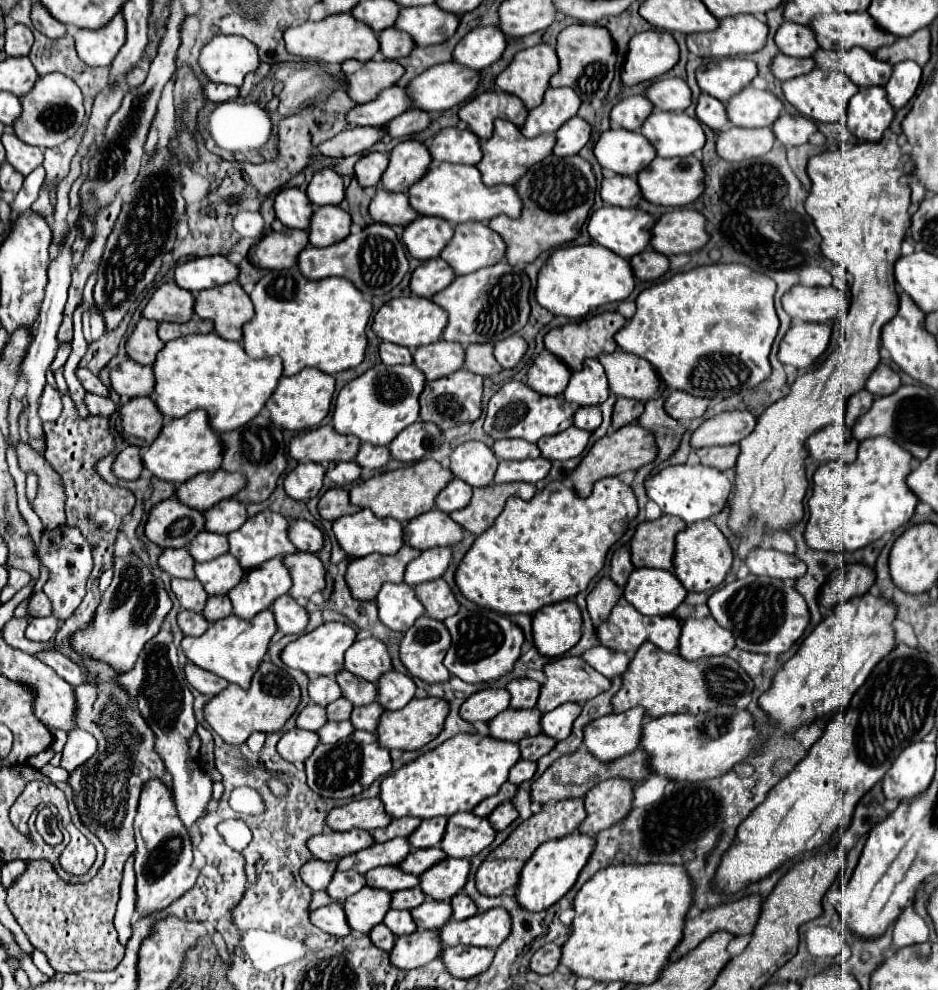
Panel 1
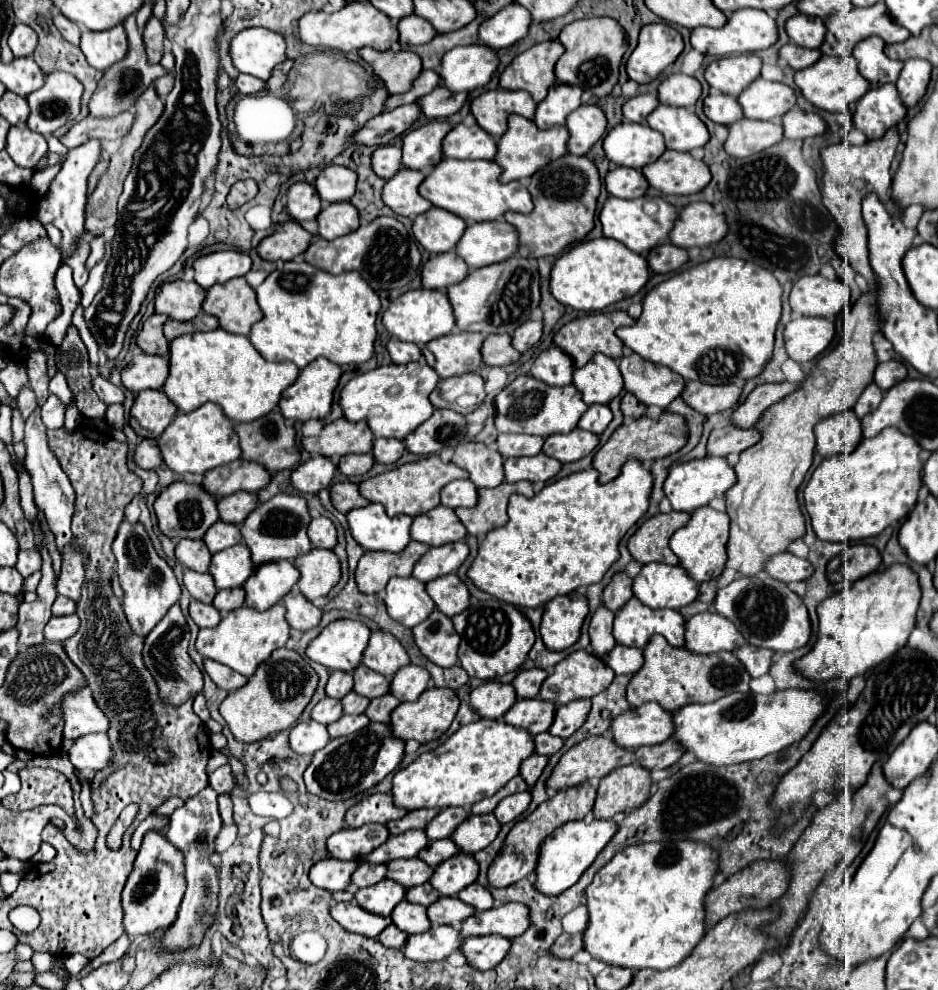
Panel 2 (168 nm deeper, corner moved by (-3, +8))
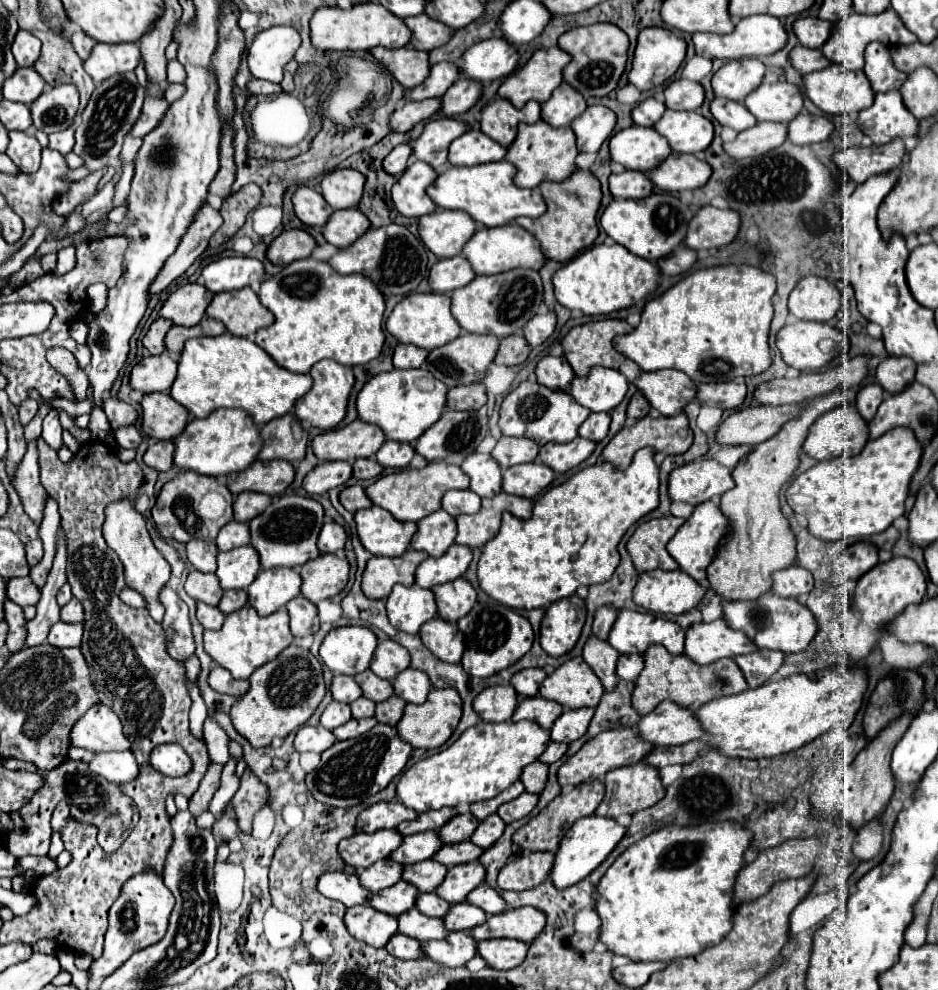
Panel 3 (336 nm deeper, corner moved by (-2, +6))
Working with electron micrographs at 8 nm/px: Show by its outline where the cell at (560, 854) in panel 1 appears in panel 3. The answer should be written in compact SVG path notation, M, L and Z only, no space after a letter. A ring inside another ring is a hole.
M585 816L579 818L563 836L563 840L559 842L559 848L555 852L555 862L551 868L551 882L557 888L567 888L573 886L577 882L581 882L585 876L589 876L605 858L607 854L617 846L617 842L623 838L625 828L619 826L613 818L601 818L601 816Z

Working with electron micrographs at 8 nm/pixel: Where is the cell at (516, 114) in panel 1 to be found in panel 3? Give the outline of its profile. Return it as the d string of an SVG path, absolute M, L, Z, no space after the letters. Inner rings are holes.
M493 98L483 110L481 110L481 132L485 132L489 138L499 142L501 146L509 146L517 136L517 124L527 122L535 124L537 118L537 102L527 102L521 110L515 108L509 100Z

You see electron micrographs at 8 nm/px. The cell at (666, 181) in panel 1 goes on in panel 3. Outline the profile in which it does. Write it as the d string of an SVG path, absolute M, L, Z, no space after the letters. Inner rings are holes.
M673 152L661 166L647 172L647 176L663 192L683 192L705 186L711 176L711 166L697 156Z

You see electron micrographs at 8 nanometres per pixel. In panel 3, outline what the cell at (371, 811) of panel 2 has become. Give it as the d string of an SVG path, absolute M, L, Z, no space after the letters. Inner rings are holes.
M377 802L365 808L357 818L357 830L375 832L379 828L397 828L405 820L415 820L417 812L405 808L401 802Z

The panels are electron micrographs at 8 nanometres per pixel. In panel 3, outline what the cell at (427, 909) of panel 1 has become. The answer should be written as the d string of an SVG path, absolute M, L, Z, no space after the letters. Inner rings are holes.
M467 902L451 906L451 910L443 916L443 924L445 924L447 932L471 930L485 920L487 920L487 914L481 908L477 908L473 904L467 904Z

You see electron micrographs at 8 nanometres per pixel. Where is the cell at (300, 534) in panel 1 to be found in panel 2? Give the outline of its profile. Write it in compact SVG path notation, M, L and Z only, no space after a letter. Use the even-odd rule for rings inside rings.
M318 516L318 518L312 520L312 524L308 528L308 536L312 540L312 546L316 546L316 548L328 548L328 550L332 550L338 544L336 526L326 516Z

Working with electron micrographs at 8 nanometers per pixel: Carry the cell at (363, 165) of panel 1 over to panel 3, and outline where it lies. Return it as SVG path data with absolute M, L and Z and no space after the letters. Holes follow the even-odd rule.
M399 144L391 150L391 154L385 156L383 160L383 170L387 174L393 174L393 176L401 176L407 168L407 160L411 156L411 146L409 144Z

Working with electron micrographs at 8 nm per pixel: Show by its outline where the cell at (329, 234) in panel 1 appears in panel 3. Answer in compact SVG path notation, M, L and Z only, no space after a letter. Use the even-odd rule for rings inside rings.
M347 208L347 210L337 210L329 216L323 236L329 244L337 248L345 248L353 244L361 234L369 230L371 222L359 208Z

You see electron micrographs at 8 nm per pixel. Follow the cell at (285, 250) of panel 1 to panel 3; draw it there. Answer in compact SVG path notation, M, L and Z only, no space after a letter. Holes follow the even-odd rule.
M285 230L267 248L267 258L273 264L287 266L295 260L307 258L315 248L315 240L305 230Z

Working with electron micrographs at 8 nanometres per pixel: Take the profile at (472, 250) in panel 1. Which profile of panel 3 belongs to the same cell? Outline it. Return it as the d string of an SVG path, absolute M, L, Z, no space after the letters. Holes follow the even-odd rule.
M515 222L503 224L497 228L479 228L463 246L463 256L471 262L475 274L499 274L507 272L519 266L535 268L539 270L543 264L543 252L539 248L539 242L521 226Z

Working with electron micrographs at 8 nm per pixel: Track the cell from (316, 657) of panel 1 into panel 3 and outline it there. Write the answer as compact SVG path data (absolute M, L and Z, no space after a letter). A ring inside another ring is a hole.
M365 626L333 628L321 648L319 656L333 674L355 676L369 668L377 636Z

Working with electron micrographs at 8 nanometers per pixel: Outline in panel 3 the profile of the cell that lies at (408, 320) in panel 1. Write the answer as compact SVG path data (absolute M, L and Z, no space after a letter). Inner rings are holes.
M413 292L407 294L389 314L385 326L387 330L405 344L415 344L425 350L433 350L437 346L443 346L451 340L455 340L461 334L461 328L457 320L451 316L451 298L447 294L435 294L435 292Z

